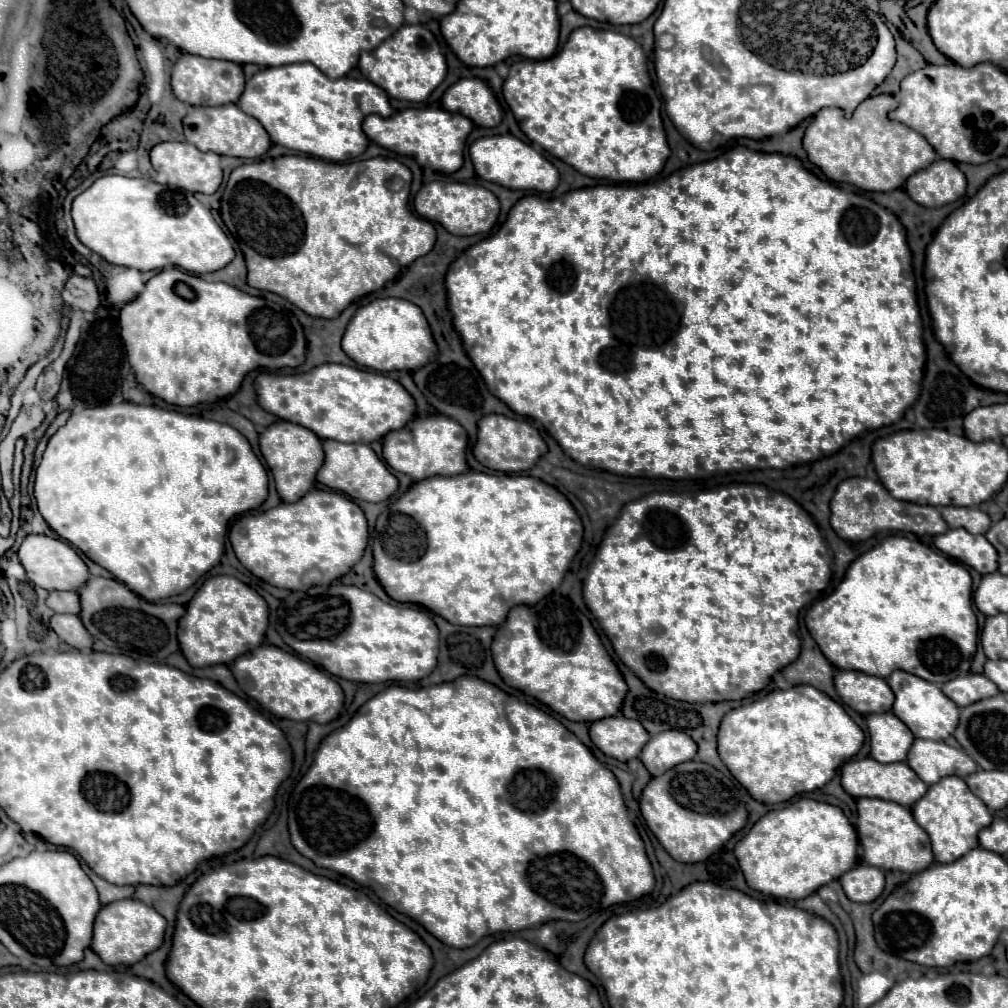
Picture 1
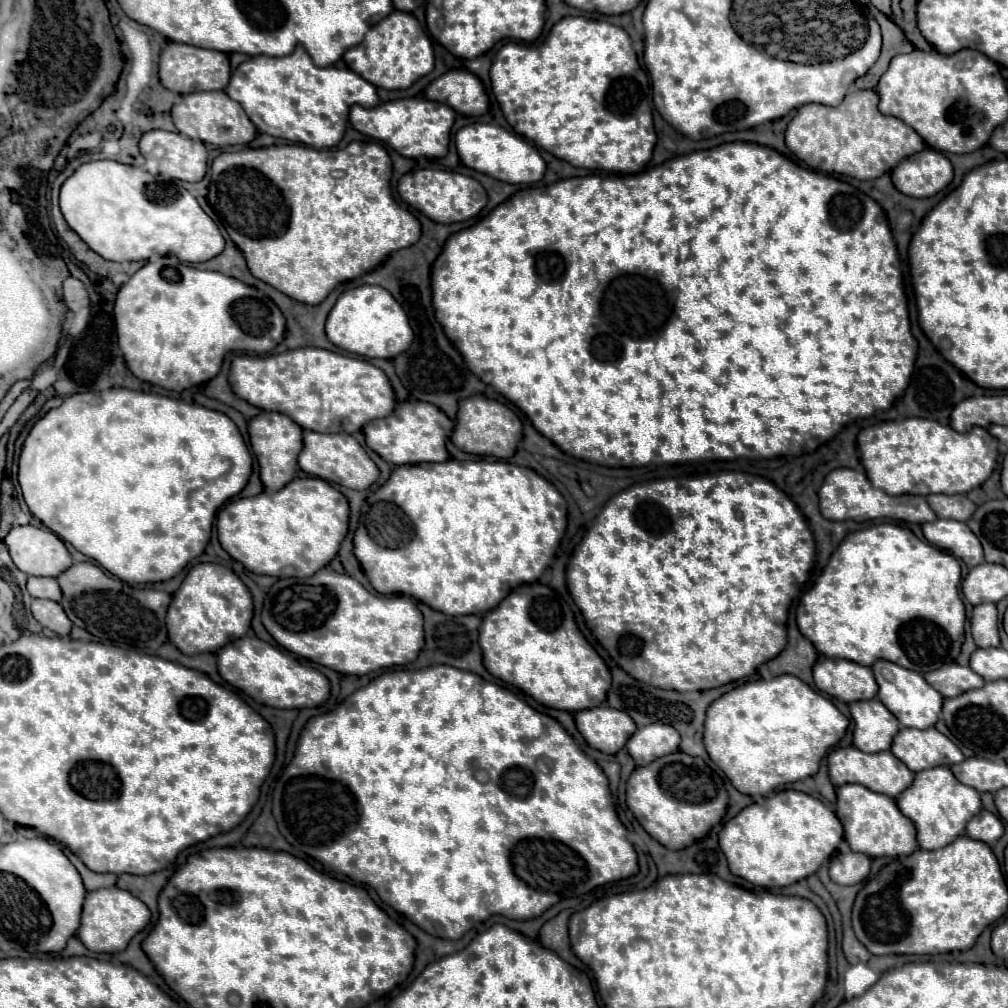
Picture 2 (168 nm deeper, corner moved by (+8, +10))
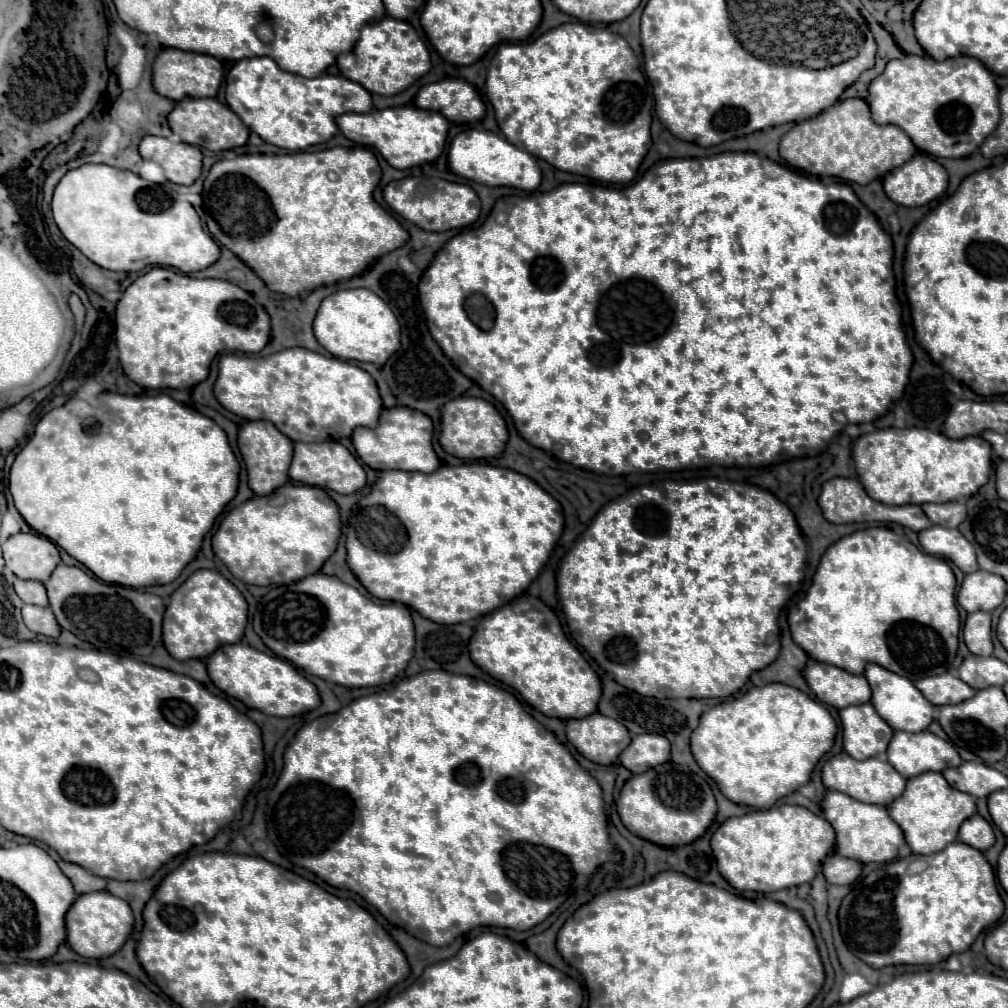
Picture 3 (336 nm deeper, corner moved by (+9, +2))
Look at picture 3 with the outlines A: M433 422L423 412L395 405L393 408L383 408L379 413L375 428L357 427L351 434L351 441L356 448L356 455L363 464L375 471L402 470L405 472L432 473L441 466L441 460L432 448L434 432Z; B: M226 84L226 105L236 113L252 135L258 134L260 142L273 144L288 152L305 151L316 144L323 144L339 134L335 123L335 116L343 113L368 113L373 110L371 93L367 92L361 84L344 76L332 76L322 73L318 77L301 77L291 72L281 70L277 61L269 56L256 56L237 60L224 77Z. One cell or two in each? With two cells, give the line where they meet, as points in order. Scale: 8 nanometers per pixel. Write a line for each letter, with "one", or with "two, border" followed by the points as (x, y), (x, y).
A: one
B: one

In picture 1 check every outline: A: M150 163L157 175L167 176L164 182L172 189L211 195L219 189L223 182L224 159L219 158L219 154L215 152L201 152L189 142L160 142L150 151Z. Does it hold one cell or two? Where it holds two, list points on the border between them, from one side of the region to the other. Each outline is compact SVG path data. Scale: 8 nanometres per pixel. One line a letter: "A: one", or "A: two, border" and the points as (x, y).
A: one

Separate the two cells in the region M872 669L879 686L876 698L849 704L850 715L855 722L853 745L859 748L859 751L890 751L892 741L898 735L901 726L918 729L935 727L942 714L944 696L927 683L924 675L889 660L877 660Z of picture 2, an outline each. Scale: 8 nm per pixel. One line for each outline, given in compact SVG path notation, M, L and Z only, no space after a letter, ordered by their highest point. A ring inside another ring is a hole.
M877 660L872 669L879 686L876 698L899 720L902 727L918 729L935 727L942 714L944 696L927 683L924 675L889 660Z
M878 698L861 700L850 703L849 710L855 722L853 745L866 753L890 751L901 725L883 703Z

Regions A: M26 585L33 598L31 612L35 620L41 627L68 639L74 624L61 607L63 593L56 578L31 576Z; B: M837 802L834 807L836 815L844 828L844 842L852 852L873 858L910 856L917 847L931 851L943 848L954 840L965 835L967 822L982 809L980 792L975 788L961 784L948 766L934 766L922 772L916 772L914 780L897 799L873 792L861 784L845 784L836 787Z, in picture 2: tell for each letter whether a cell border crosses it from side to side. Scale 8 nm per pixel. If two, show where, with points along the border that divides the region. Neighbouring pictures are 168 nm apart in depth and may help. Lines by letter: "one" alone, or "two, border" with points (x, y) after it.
A: two, border (33, 599), (35, 597), (46, 598), (59, 603)
B: two, border (896, 799), (897, 807), (914, 825), (918, 846)

